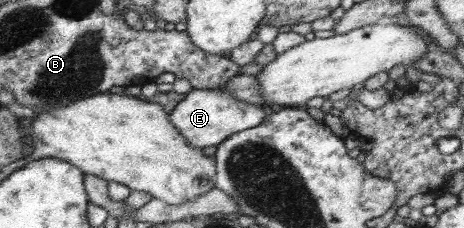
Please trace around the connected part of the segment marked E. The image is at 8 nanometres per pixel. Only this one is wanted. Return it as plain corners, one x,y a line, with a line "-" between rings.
193,89
170,111
170,118
174,126
178,127
178,130
190,140
191,146
202,149
219,146
233,134
255,128
267,118
269,111
264,106
237,100
229,92
221,92
219,89

